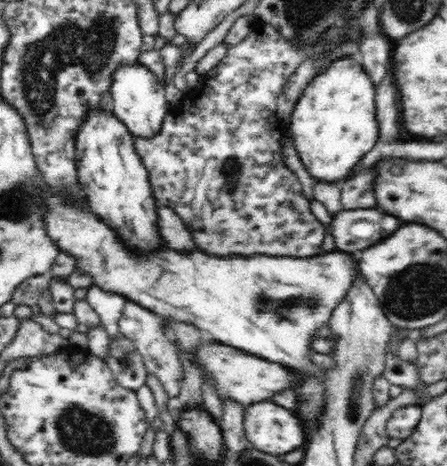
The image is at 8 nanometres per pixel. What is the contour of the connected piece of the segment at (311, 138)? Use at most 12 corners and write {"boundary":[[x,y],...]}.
{"boundary":[[354,57],[306,85],[290,130],[314,180],[341,184],[379,141]]}

